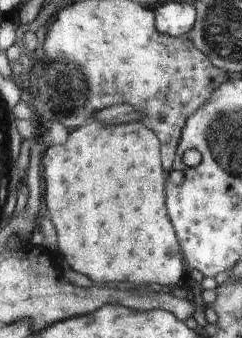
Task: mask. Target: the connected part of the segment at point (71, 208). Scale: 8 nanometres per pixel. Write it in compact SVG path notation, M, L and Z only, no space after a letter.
M91 119L88 125L70 133L66 145L49 145L43 149L44 203L48 205L52 223L58 231L57 247L74 271L102 283L130 281L144 285L146 281L146 285L160 285L162 289L172 290L181 285L188 270L164 205L166 177L160 165L161 143L140 121L131 123L108 129L108 125L100 125L98 120Z

